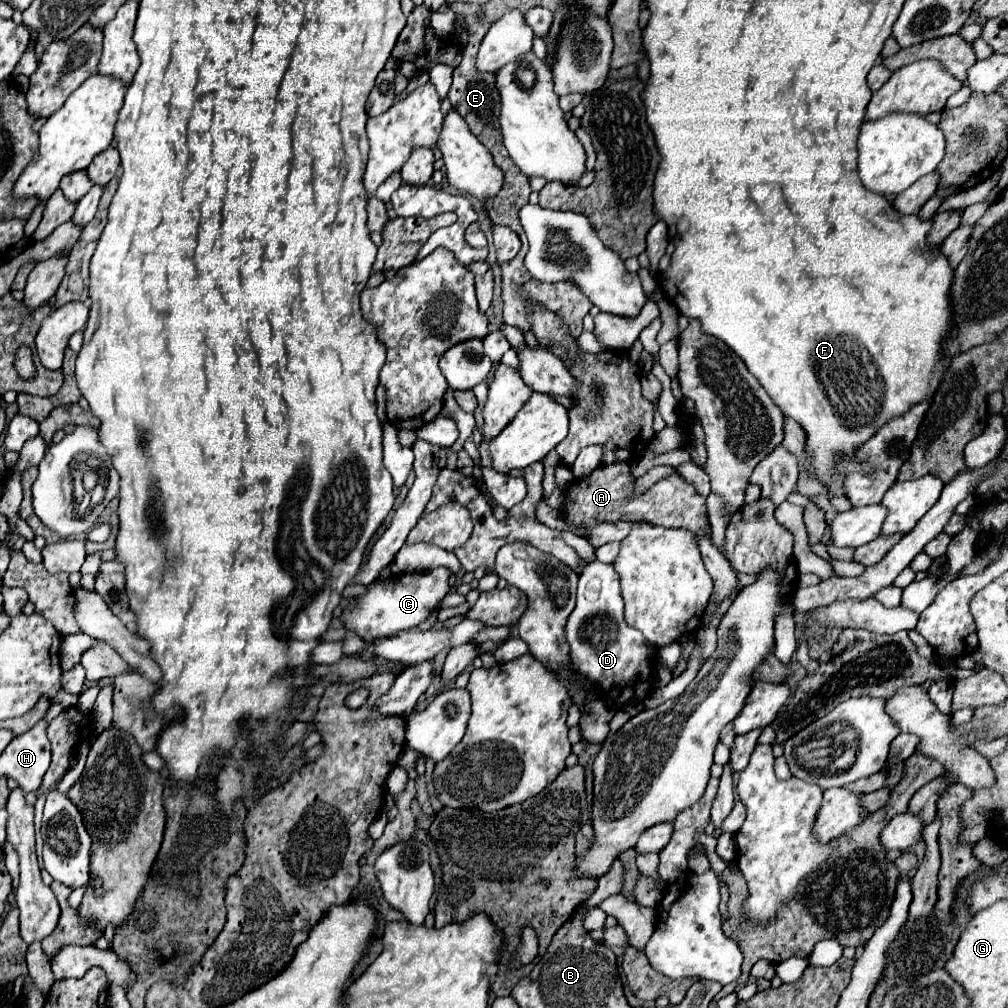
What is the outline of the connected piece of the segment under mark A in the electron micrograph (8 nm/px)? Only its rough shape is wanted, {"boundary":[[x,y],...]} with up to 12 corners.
{"boundary":[[629,462],[565,488],[575,528],[643,520],[697,532],[705,498],[679,474],[635,494]]}

